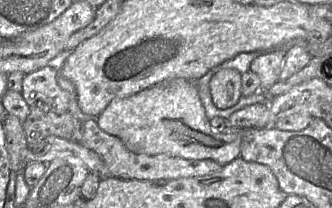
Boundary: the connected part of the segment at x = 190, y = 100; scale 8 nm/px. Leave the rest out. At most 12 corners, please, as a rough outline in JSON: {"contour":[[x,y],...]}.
{"contour":[[194,81],[113,99],[96,117],[136,154],[240,156],[213,130]]}

